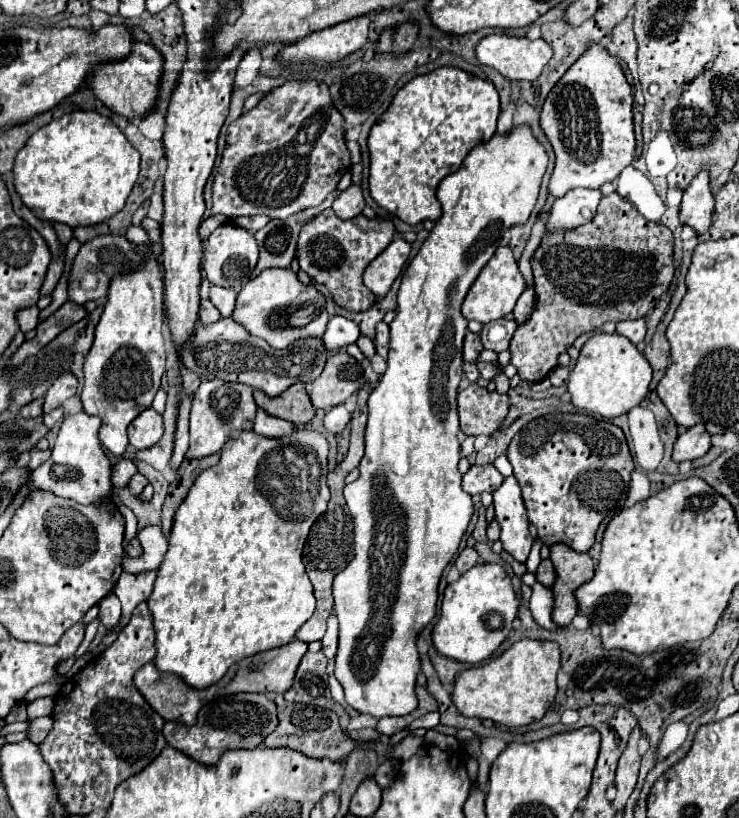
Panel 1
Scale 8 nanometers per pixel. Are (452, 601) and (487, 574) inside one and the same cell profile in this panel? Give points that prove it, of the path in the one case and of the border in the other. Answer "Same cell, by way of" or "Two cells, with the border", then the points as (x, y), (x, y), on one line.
Same cell, by way of (460, 598)

